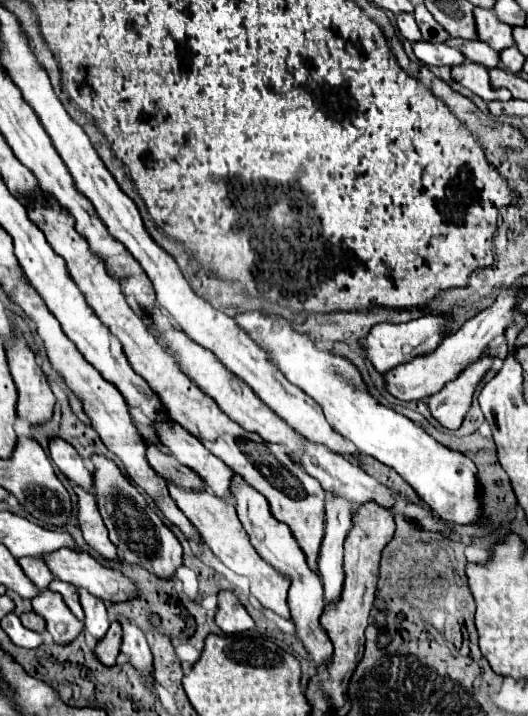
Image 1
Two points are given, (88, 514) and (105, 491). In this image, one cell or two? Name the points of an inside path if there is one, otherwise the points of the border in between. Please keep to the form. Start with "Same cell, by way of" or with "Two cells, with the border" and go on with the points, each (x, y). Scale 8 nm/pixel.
Two cells, with the border (93, 493), (104, 524), (108, 529), (110, 540), (116, 545), (119, 557), (123, 560)

